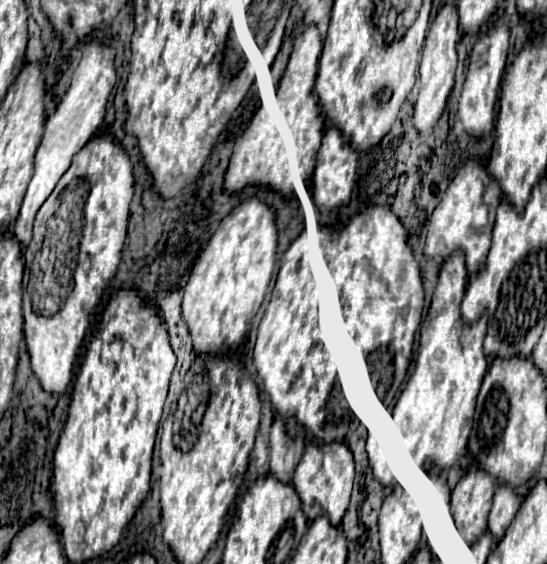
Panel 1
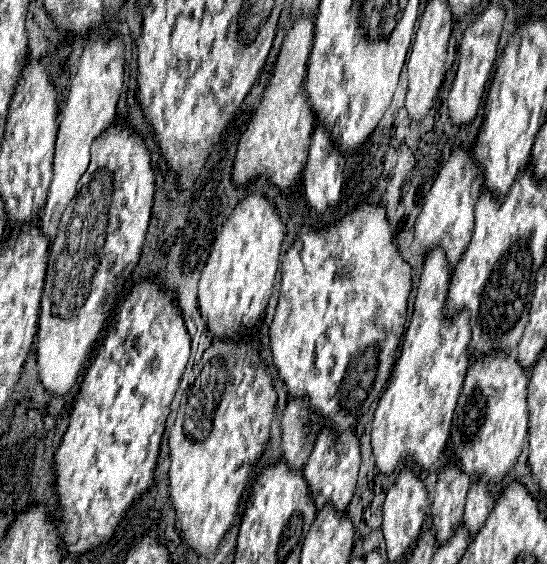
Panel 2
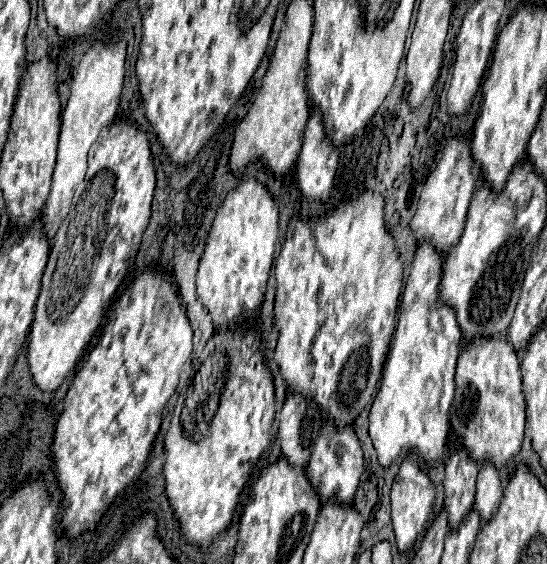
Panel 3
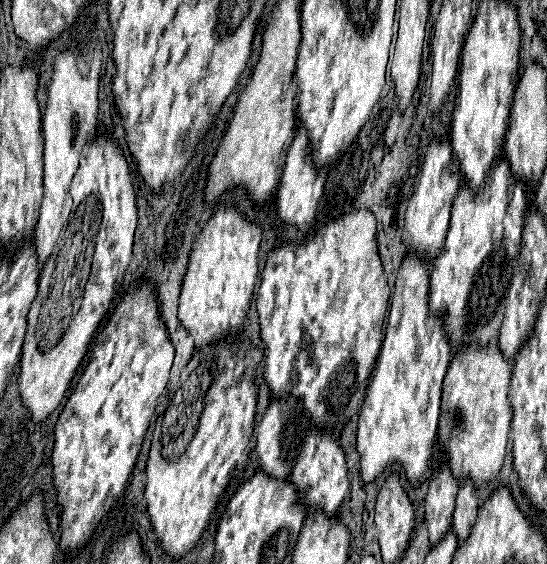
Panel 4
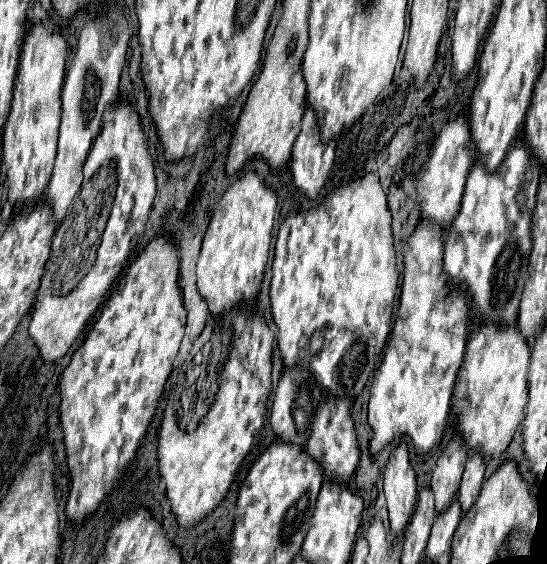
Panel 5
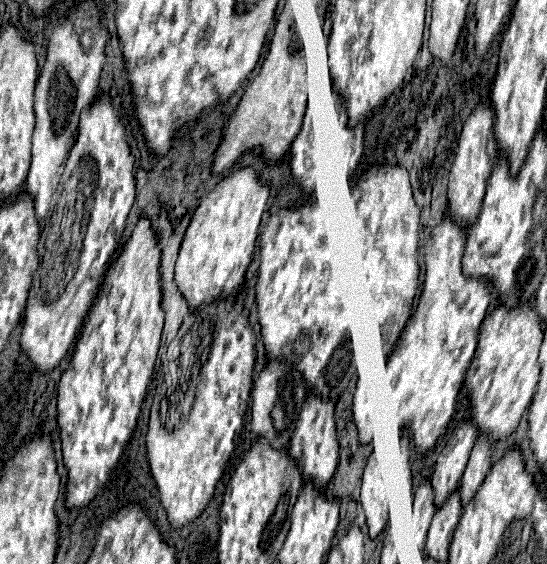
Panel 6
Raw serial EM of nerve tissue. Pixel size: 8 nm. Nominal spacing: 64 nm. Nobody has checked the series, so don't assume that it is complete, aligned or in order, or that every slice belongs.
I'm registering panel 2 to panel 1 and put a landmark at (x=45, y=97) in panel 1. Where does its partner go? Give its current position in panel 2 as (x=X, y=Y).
(x=54, y=102)

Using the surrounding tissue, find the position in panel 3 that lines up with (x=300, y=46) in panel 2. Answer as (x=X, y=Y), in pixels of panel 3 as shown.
(x=300, y=42)

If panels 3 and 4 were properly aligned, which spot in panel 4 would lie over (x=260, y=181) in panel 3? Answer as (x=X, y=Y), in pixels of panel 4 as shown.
(x=239, y=217)

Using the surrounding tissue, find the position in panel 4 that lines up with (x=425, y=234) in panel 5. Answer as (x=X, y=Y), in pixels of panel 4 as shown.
(x=411, y=255)

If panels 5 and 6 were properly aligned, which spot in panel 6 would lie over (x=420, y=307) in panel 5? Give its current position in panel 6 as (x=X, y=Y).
(x=442, y=303)

